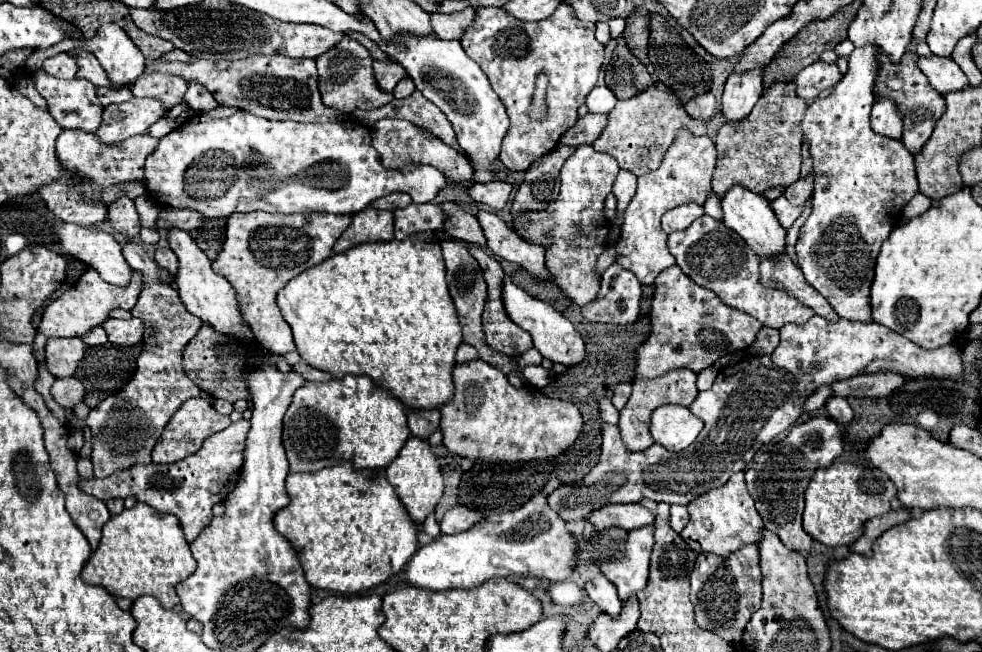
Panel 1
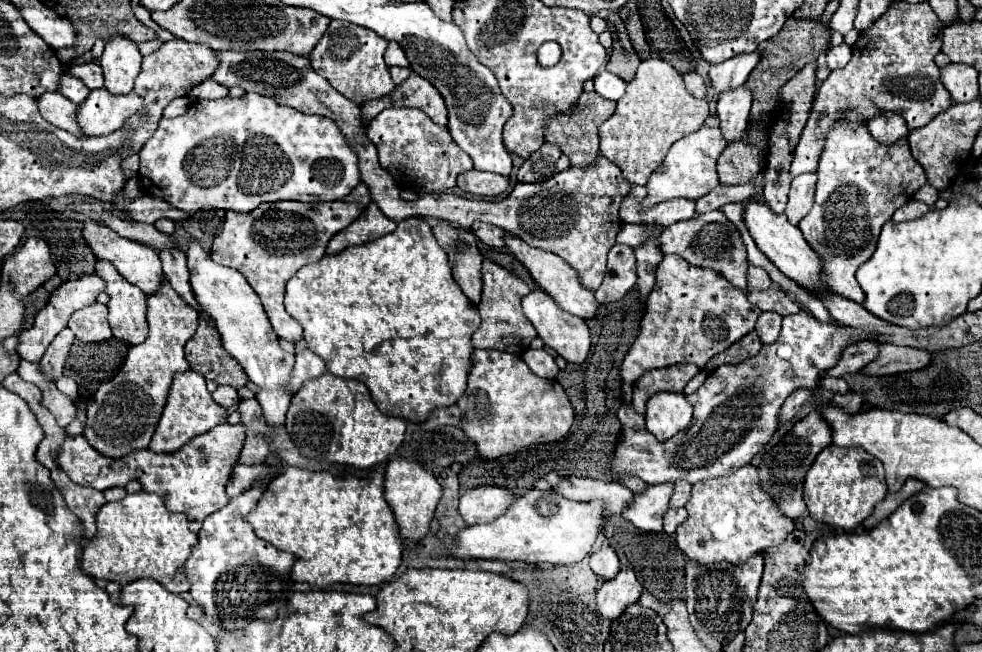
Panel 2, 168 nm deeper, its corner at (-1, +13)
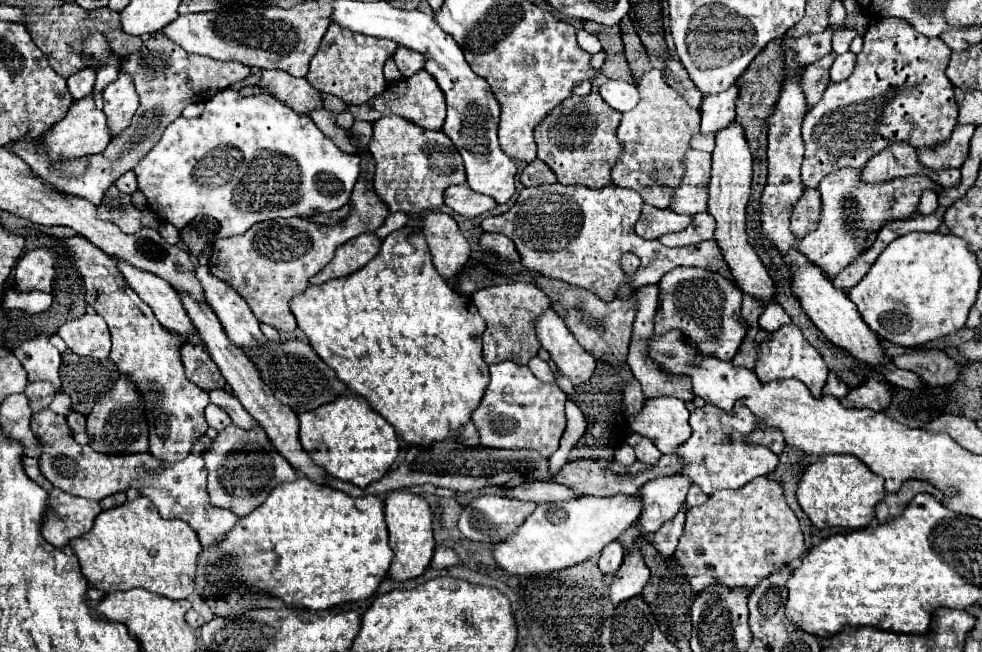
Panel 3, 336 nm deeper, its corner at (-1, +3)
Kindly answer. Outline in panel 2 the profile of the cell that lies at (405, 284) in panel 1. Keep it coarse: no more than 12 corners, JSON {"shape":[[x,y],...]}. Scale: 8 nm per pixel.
{"shape":[[420,217],[302,267],[330,373],[424,423],[466,391],[478,309]]}

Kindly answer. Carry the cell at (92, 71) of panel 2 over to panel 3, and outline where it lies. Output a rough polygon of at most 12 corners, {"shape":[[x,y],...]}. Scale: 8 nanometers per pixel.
{"shape":[[86,67],[68,77],[74,99],[84,99],[94,91],[96,67]]}

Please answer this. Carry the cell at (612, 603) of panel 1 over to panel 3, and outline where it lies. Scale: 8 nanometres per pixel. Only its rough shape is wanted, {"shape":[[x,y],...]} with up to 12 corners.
{"shape":[[614,541],[602,549],[598,567],[616,573],[624,559],[622,545]]}

